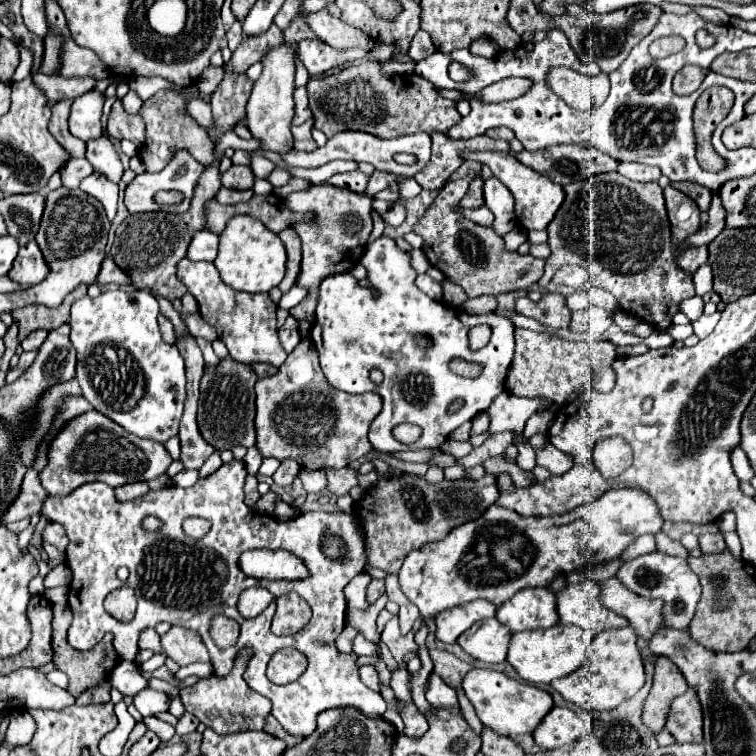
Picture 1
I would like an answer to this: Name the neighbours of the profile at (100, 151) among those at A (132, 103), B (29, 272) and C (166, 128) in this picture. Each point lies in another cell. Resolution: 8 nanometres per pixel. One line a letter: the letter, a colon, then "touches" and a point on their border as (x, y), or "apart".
A: apart
B: apart
C: apart

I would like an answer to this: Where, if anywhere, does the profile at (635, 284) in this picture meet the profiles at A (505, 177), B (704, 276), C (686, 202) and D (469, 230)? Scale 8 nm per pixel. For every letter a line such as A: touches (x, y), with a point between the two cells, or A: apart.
A: touches (558, 209)
B: touches (693, 283)
C: touches (670, 223)
D: touches (543, 270)

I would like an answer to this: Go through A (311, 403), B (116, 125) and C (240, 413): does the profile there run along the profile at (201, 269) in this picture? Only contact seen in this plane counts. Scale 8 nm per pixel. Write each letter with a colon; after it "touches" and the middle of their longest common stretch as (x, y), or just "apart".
A: touches (284, 361)
B: apart
C: touches (238, 361)

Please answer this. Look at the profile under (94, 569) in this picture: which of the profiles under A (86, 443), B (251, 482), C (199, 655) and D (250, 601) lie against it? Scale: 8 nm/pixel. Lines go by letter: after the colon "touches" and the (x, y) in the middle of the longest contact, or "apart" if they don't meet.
A: touches (81, 485)
B: touches (249, 507)
C: touches (198, 634)
D: touches (258, 613)

